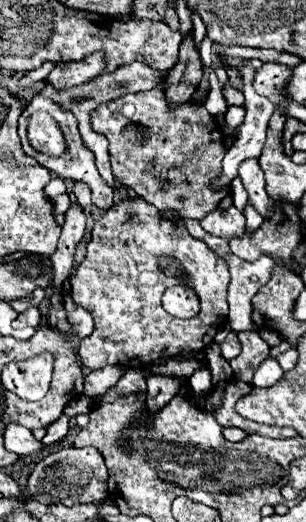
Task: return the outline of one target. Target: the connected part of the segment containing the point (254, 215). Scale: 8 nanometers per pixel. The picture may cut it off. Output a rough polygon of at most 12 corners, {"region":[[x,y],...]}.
{"region":[[245,205],[243,213],[247,217],[247,229],[255,231],[263,217],[253,209],[253,205]]}

